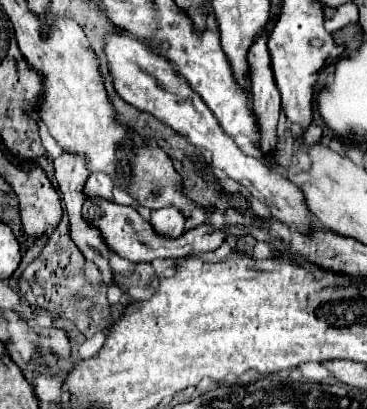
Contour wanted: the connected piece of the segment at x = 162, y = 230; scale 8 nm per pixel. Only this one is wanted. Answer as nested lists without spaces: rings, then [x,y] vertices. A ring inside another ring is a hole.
[[[165,207],[165,209],[151,211],[149,223],[157,231],[157,235],[169,237],[169,239],[177,239],[185,231],[185,227],[183,227],[185,217],[175,207]]]

